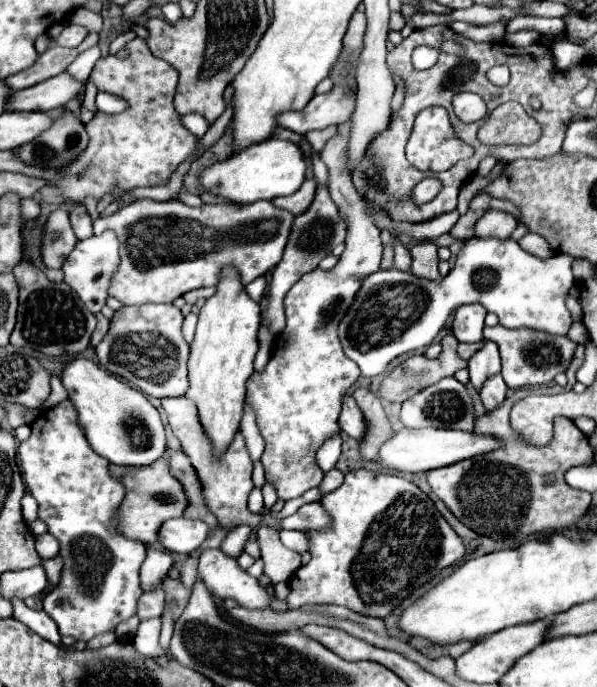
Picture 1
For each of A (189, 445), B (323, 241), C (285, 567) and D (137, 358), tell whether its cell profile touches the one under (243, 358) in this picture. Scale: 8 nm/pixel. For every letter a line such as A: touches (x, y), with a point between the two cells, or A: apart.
A: touches (205, 433)
B: touches (260, 316)
C: apart
D: touches (187, 369)

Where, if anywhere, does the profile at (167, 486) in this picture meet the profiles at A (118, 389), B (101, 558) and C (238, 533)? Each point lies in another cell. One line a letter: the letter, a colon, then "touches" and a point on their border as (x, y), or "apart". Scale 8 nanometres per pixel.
A: touches (136, 466)
B: touches (118, 506)
C: apart

